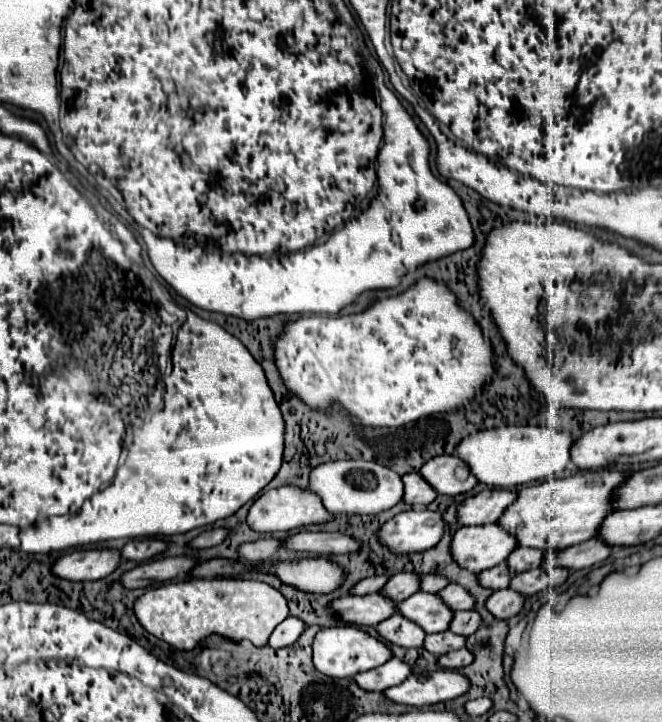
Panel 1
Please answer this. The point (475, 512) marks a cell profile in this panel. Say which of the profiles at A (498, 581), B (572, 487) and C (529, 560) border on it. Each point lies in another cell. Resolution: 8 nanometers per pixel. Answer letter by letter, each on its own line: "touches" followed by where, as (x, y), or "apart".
A: apart
B: touches (505, 507)
C: apart

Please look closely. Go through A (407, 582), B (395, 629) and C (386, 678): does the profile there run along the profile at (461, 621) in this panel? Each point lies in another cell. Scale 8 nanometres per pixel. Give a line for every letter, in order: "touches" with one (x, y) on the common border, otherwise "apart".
A: apart
B: apart
C: apart

